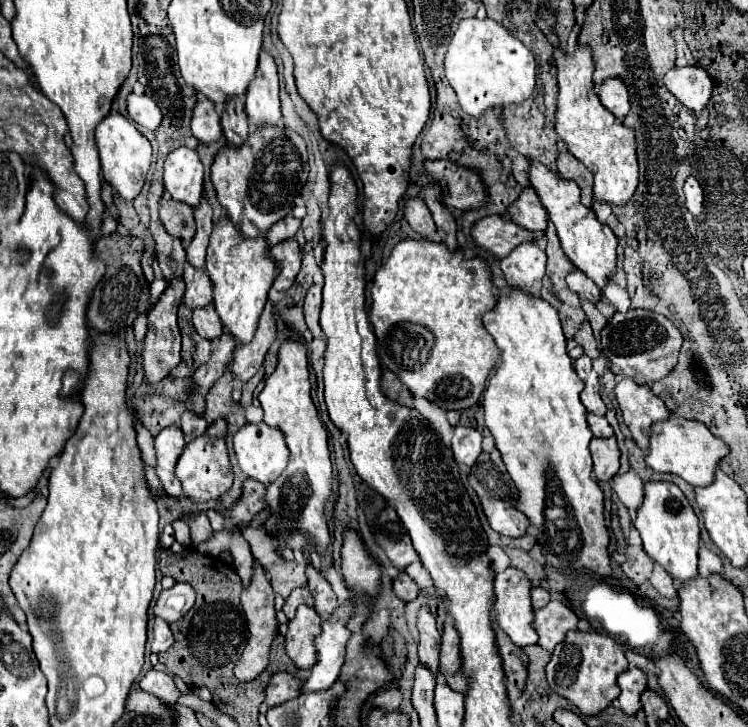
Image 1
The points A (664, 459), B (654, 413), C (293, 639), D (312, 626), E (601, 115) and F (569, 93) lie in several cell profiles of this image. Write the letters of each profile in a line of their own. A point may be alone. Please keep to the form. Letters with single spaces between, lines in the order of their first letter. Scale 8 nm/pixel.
A
B
C D
E F

